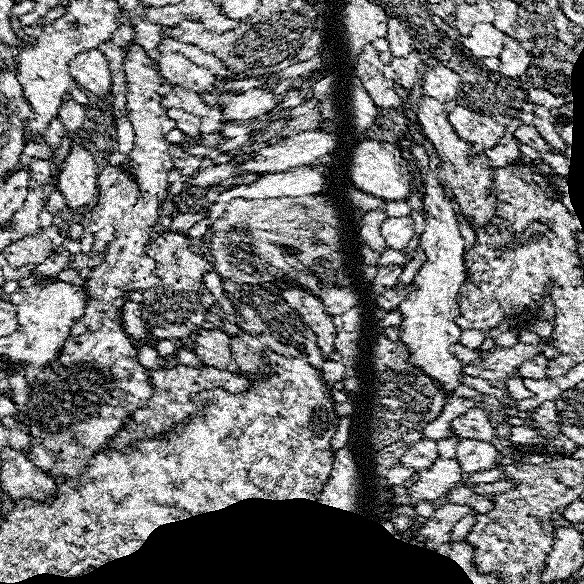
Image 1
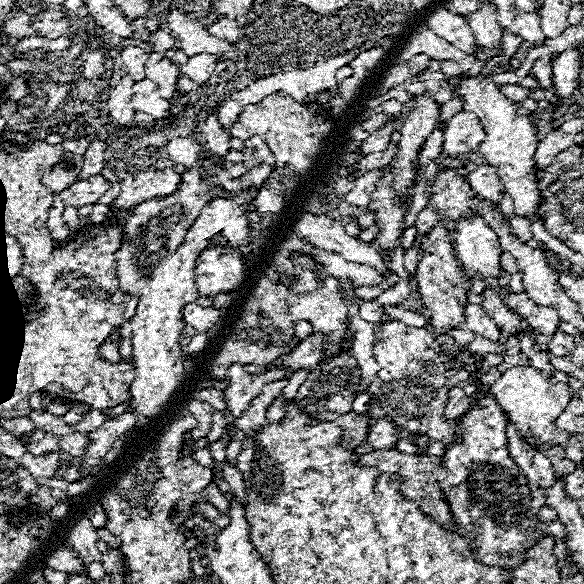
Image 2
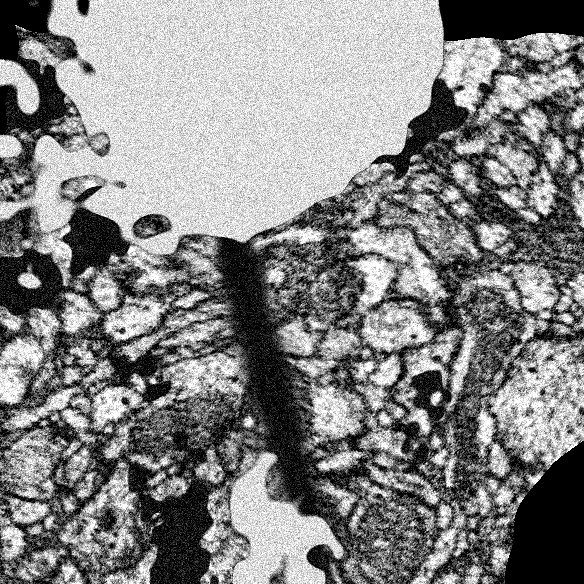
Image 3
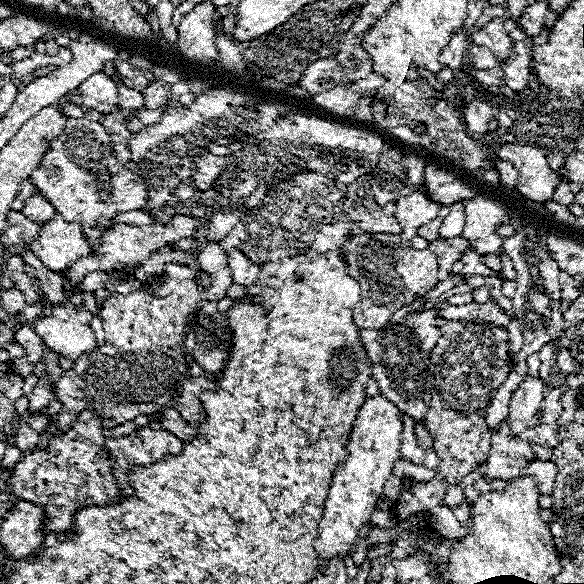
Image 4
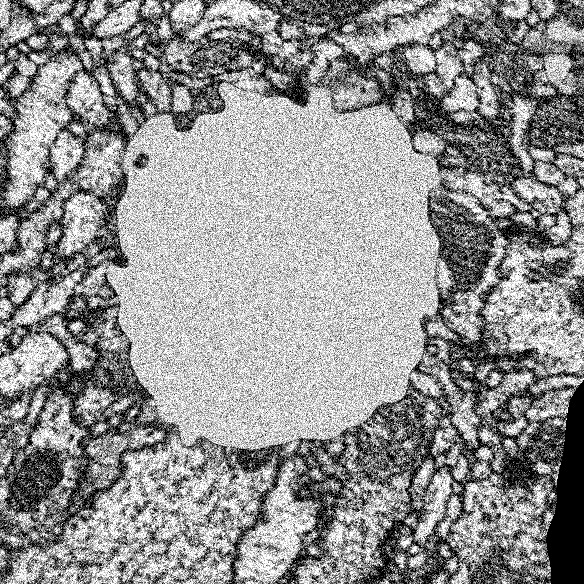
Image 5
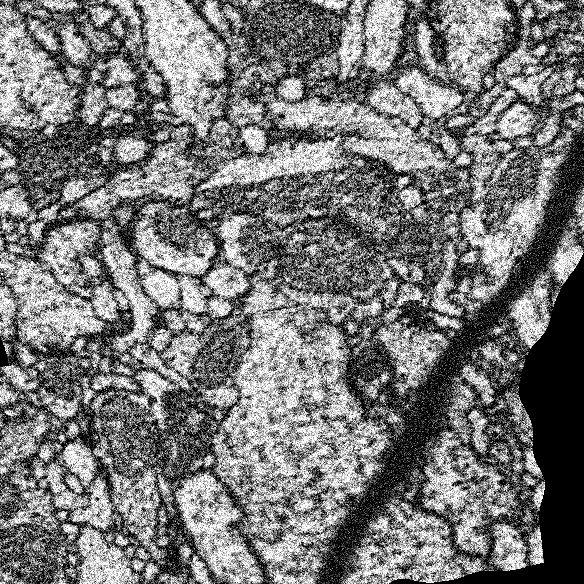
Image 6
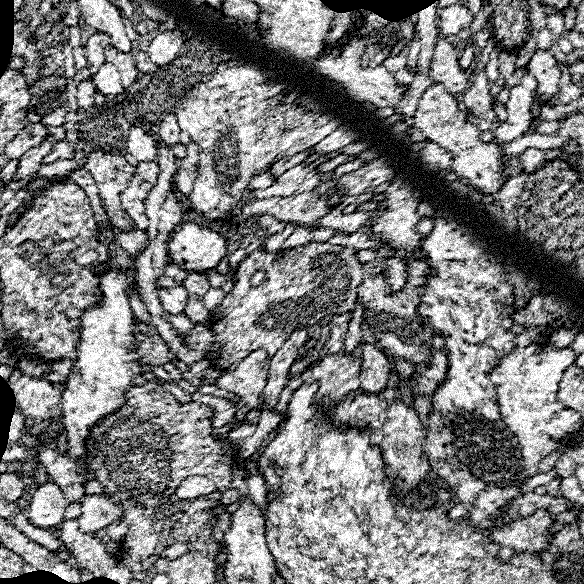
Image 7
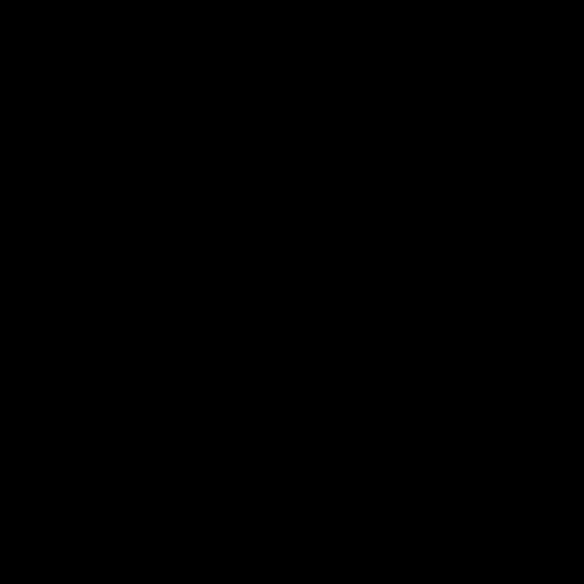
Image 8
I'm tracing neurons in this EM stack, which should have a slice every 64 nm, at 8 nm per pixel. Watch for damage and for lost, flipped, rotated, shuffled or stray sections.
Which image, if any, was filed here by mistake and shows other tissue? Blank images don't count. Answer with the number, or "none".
none

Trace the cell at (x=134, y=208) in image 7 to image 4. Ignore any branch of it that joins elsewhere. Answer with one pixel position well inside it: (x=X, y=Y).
(x=538, y=300)

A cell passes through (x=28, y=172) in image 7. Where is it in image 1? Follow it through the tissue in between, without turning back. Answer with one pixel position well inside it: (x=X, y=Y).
(x=542, y=119)

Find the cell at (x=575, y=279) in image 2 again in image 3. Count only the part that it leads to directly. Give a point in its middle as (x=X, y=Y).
(x=7, y=382)

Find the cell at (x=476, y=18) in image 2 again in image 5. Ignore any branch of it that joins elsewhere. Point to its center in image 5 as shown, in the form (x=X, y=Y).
(x=97, y=10)

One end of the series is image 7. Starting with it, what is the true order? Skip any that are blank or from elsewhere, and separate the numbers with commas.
7, 1, 2, 5, 3, 4, 6

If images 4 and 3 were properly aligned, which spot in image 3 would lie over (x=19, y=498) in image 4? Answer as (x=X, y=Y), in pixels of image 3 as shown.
(x=60, y=561)

